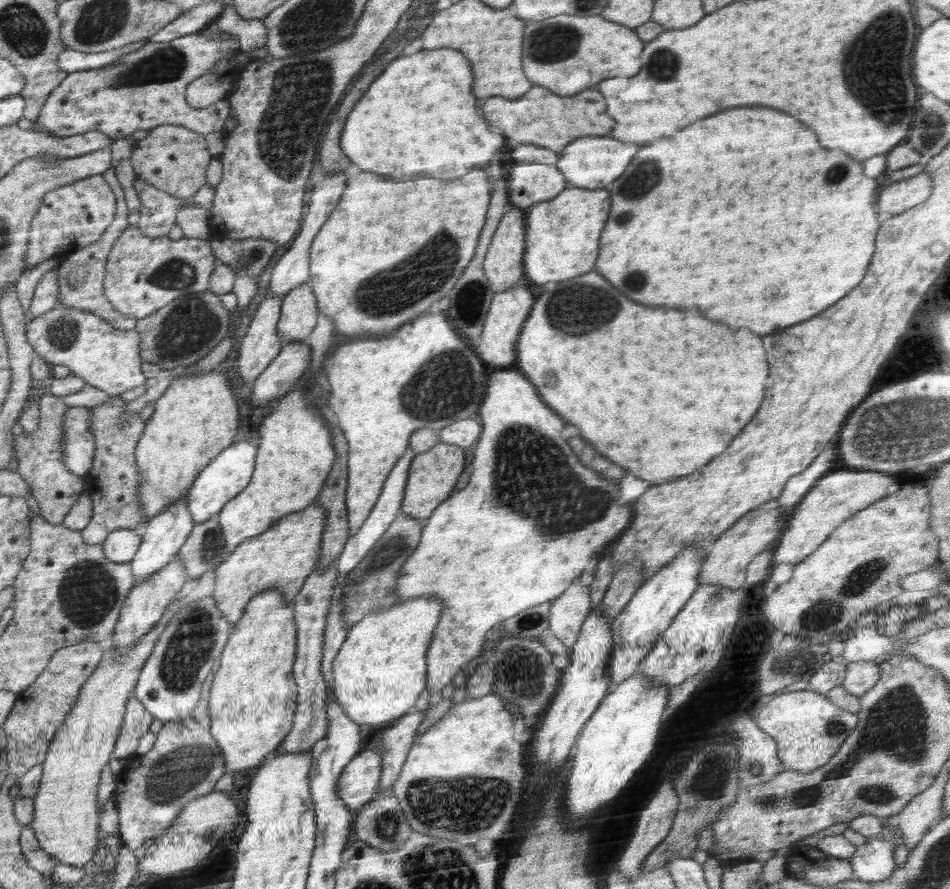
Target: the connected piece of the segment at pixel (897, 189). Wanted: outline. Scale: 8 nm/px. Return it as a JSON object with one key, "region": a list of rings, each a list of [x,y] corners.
{"region":[[[919,172],[903,181],[895,182],[884,188],[878,196],[878,222],[886,222],[905,210],[919,205],[930,196],[932,181],[927,172]]]}

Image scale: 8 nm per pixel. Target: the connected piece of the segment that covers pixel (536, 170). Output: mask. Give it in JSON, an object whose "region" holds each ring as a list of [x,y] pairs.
{"region":[[[520,162],[511,164],[506,172],[509,201],[525,211],[526,206],[550,200],[568,187],[565,176],[554,163]]]}

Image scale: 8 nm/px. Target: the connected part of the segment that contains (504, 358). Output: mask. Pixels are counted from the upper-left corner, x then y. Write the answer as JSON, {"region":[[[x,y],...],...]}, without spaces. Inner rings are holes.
{"region":[[[518,284],[504,292],[495,293],[483,324],[483,331],[474,346],[474,348],[478,348],[478,356],[484,362],[490,362],[494,366],[510,366],[516,360],[516,343],[527,315],[530,314],[532,304],[534,304],[534,298],[528,292],[528,288],[518,286]]]}

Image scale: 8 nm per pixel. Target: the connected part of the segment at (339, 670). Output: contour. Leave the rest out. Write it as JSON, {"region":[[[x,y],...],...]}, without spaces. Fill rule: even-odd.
{"region":[[[414,598],[414,600],[404,602],[402,606],[400,606],[400,604],[402,604],[402,602],[396,603],[396,605],[386,610],[371,612],[368,616],[362,618],[358,624],[352,626],[332,663],[333,694],[335,694],[335,701],[343,708],[343,712],[346,713],[348,718],[351,718],[352,722],[355,722],[361,728],[367,728],[369,733],[374,730],[383,730],[392,722],[412,710],[420,693],[426,688],[426,656],[424,656],[424,654],[426,654],[426,650],[428,650],[430,642],[432,638],[434,638],[433,632],[441,615],[442,604],[440,604],[436,598]]]}

